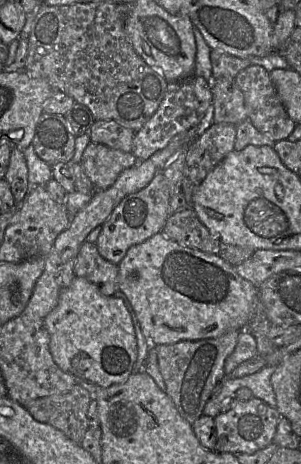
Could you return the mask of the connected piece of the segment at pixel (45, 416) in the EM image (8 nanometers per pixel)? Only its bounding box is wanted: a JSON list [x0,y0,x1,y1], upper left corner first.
[23,384,92,445]

